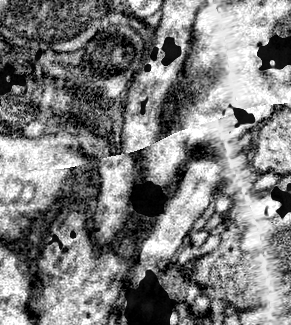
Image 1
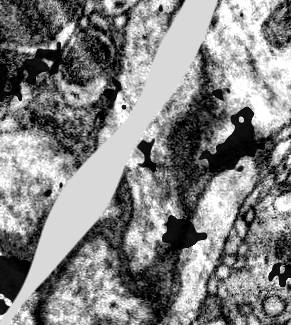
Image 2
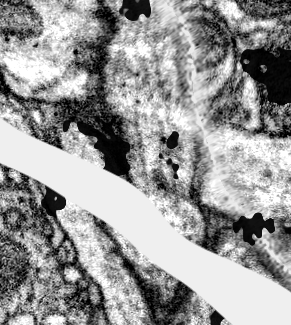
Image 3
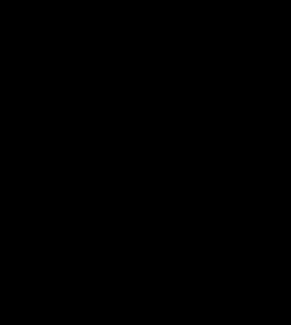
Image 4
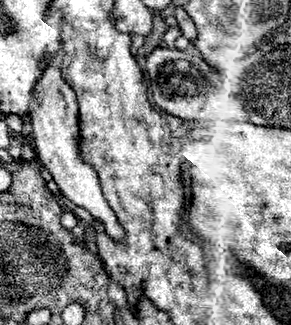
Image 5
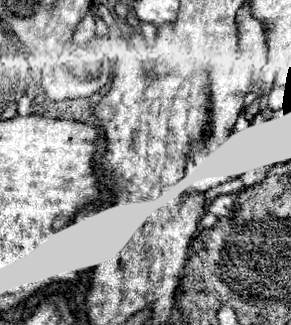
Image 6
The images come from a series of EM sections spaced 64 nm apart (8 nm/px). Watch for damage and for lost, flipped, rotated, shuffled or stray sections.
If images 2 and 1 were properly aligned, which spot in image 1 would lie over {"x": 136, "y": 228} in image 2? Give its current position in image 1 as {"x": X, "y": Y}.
{"x": 102, "y": 211}

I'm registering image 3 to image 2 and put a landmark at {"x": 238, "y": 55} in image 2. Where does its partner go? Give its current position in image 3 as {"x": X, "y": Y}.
{"x": 76, "y": 46}

